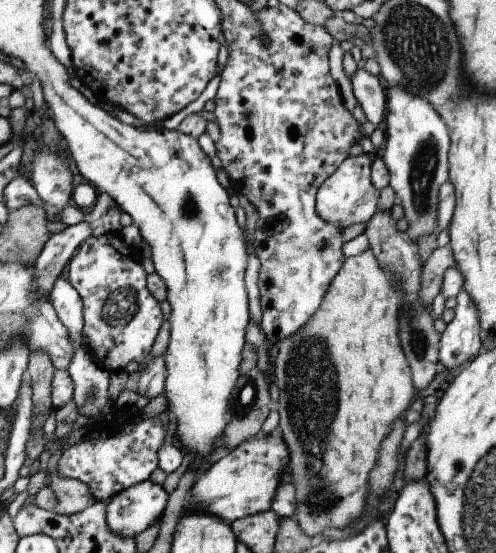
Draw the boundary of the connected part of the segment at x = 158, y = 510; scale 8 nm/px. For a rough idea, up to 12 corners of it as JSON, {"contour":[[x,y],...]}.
{"contour":[[150,480],[108,503],[109,527],[137,537],[162,520],[169,497]]}

